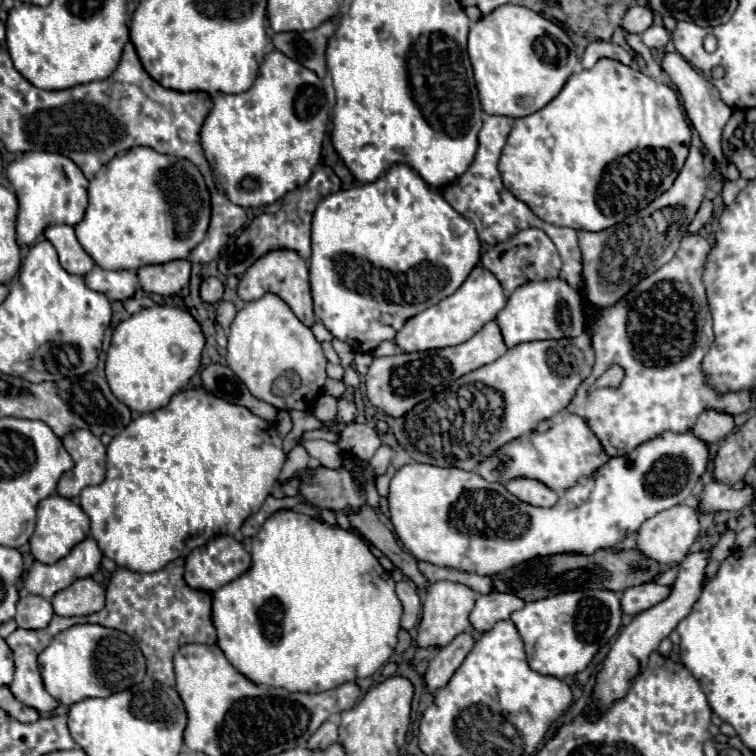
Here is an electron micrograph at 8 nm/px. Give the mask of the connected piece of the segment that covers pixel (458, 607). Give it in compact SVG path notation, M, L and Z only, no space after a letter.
M434 582L428 588L428 596L424 600L422 620L418 628L418 646L446 646L454 636L464 630L470 630L470 612L476 602L476 592L460 582Z

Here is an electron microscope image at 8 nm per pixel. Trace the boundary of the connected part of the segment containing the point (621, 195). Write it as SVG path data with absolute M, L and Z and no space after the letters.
M600 58L594 68L572 74L560 94L542 110L514 122L500 156L500 174L504 186L544 222L600 232L618 224L620 216L642 210L672 186L688 156L690 140L686 112L670 86L618 60Z

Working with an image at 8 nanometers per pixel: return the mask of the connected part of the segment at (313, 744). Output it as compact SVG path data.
M324 722L324 724L312 734L312 738L308 740L308 748L312 748L312 750L322 750L322 748L334 744L334 742L338 742L338 724L334 724L334 722Z

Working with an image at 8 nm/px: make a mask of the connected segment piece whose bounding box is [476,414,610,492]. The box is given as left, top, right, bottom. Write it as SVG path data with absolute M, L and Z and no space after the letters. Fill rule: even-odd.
M568 414L564 422L554 424L554 428L550 428L548 432L528 432L512 442L506 442L504 446L500 446L500 450L496 450L494 456L484 458L476 472L484 480L500 484L508 484L512 478L536 478L538 482L552 486L552 490L562 492L592 476L608 460L608 454L604 452L602 444L588 428L588 424L580 416Z

